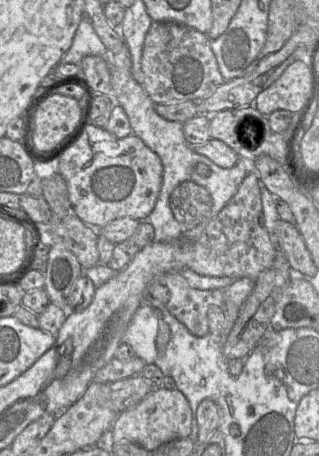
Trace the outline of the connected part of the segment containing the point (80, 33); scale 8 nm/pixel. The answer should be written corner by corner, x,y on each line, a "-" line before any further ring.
83,17
69,50
61,58
60,63
80,64
86,56
106,58
110,64
110,51
97,35
91,21

